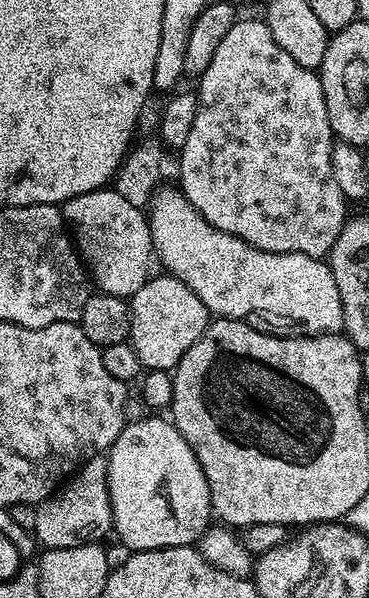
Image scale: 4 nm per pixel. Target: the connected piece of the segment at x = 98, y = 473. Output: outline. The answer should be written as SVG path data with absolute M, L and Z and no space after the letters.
M95 457L82 464L53 495L37 504L34 512L36 525L32 534L43 548L68 549L85 543L101 544L102 538L106 534L109 536L114 526L105 458Z

